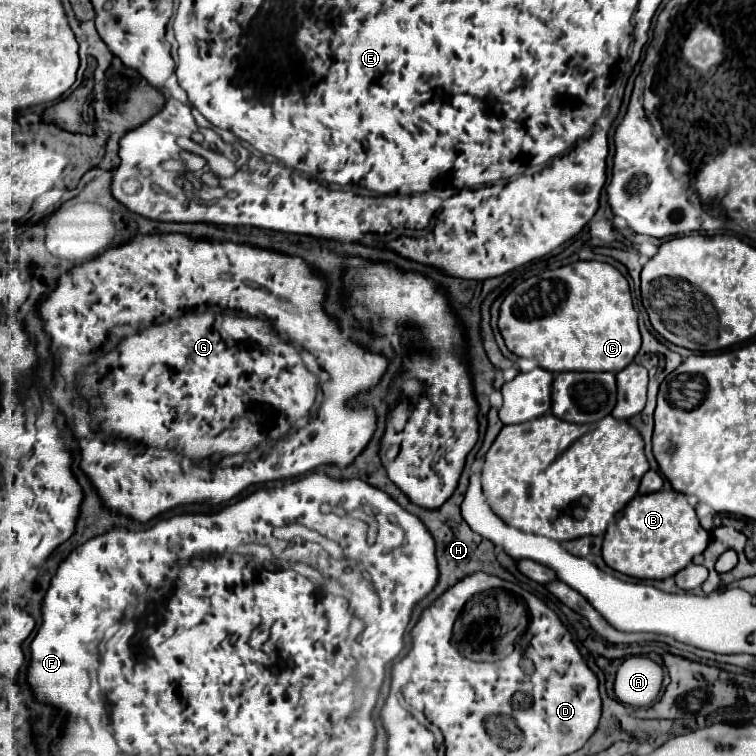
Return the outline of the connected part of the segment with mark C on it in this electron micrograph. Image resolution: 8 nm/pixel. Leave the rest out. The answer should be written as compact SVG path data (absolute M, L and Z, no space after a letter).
M575 262L523 280L505 296L497 326L509 352L521 358L531 358L539 368L554 374L567 371L619 372L633 362L641 346L629 284L617 268L603 262Z

